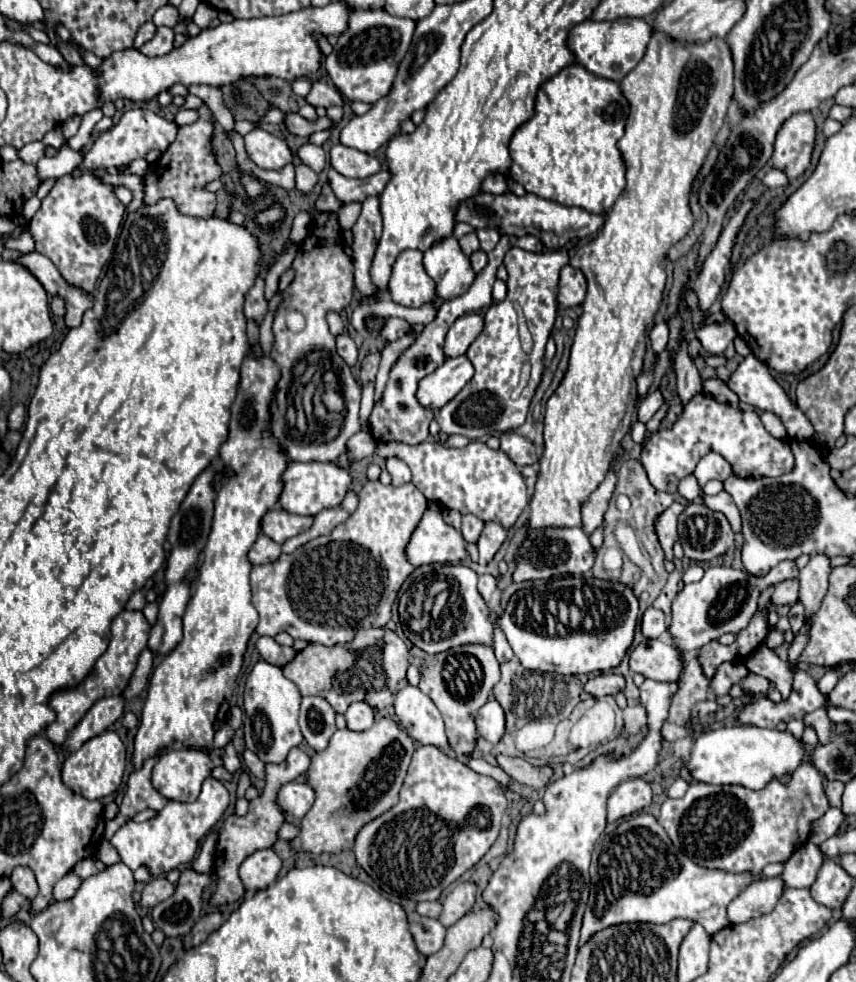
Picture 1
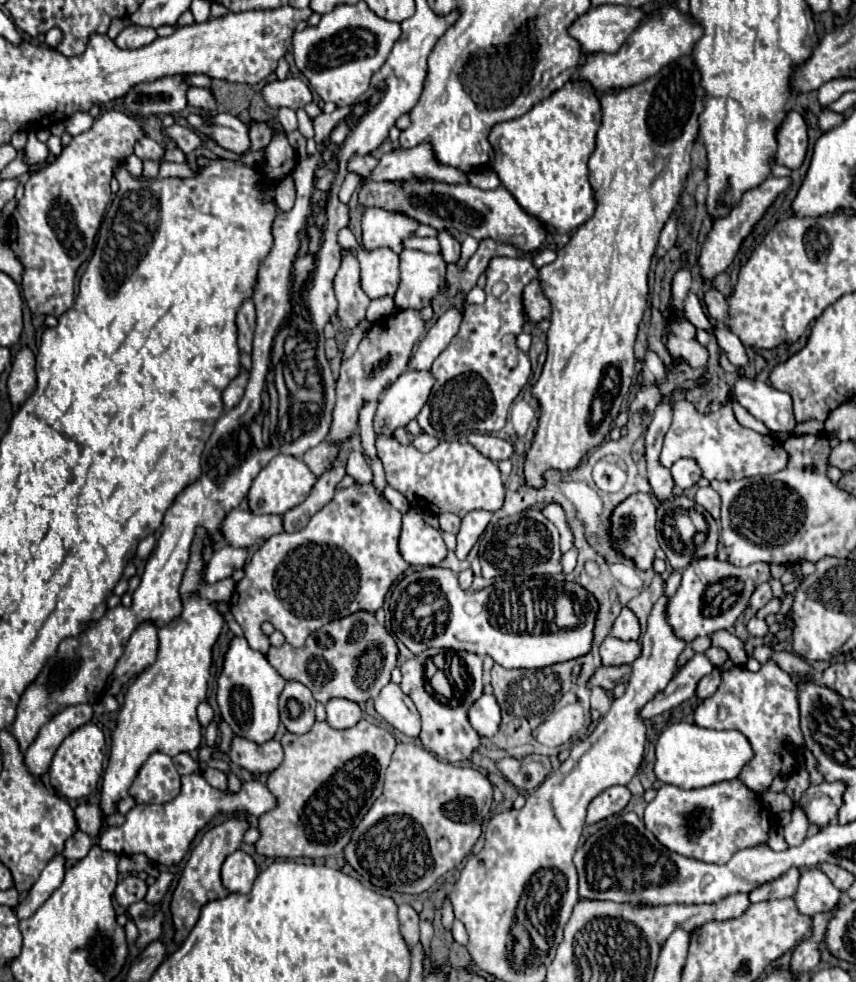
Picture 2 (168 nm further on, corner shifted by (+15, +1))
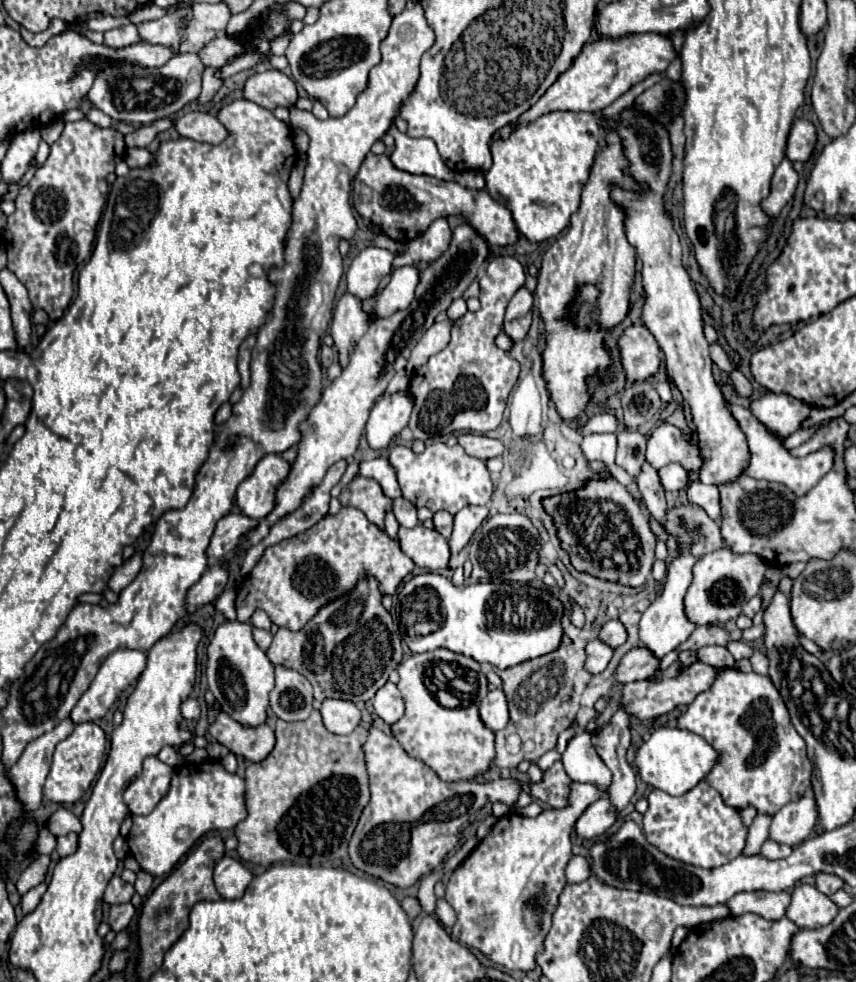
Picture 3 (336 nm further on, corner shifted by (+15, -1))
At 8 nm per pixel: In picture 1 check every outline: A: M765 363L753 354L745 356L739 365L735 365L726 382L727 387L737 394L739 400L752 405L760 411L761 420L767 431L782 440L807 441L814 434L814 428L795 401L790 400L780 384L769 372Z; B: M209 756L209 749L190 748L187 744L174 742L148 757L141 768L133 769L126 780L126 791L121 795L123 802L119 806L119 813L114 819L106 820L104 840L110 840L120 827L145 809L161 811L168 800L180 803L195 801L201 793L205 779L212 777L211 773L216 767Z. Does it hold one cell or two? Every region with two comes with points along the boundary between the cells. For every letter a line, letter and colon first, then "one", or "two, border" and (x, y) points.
A: two, border (760, 411), (768, 410), (774, 412), (784, 426), (789, 439)
B: two, border (190, 748), (167, 750), (152, 766), (152, 786), (167, 800)

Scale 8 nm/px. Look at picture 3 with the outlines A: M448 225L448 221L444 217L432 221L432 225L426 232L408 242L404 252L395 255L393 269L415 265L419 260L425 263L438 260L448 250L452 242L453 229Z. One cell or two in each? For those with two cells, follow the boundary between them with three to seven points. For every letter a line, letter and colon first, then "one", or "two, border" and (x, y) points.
A: one

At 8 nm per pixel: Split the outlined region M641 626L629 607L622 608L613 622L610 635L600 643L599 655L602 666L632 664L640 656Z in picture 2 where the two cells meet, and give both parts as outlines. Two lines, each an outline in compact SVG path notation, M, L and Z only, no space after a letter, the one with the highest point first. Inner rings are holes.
M629 607L622 608L620 615L613 622L610 635L621 641L640 641L642 635L641 626Z
M609 635L600 643L599 655L602 666L618 666L632 664L640 656L640 650L640 641L621 641Z

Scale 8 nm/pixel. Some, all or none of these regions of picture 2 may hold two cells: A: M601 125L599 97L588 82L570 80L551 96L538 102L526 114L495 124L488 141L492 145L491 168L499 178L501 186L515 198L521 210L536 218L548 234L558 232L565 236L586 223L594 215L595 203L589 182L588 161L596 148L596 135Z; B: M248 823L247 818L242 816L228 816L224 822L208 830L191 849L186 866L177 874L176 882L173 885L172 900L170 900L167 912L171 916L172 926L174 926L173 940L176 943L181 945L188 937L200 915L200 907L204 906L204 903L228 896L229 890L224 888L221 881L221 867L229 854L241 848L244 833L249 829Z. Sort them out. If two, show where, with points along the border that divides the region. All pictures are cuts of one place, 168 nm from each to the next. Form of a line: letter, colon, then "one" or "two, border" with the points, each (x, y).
A: one
B: one

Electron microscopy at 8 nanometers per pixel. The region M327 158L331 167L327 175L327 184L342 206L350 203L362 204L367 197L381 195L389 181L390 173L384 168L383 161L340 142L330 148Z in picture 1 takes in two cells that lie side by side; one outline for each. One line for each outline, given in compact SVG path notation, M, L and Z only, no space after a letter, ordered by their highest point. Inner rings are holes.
M334 144L327 155L328 164L340 175L355 179L365 179L384 169L383 161L372 154L358 151L347 145Z
M331 167L327 177L327 184L332 190L332 194L344 206L350 203L362 204L367 197L381 195L389 181L390 173L384 168L371 177L355 179L340 175Z

